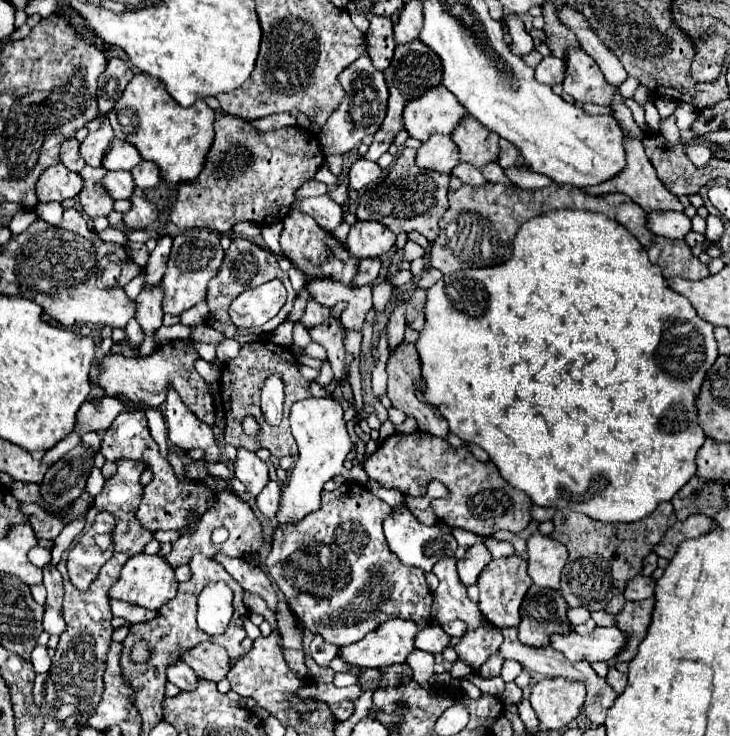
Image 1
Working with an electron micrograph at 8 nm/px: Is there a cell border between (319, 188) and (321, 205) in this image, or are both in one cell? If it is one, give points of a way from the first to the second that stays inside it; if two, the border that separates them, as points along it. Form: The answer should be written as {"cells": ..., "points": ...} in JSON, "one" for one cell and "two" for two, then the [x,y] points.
{"cells":"two","points":[[297,201],[303,201],[308,197],[327,195]]}

